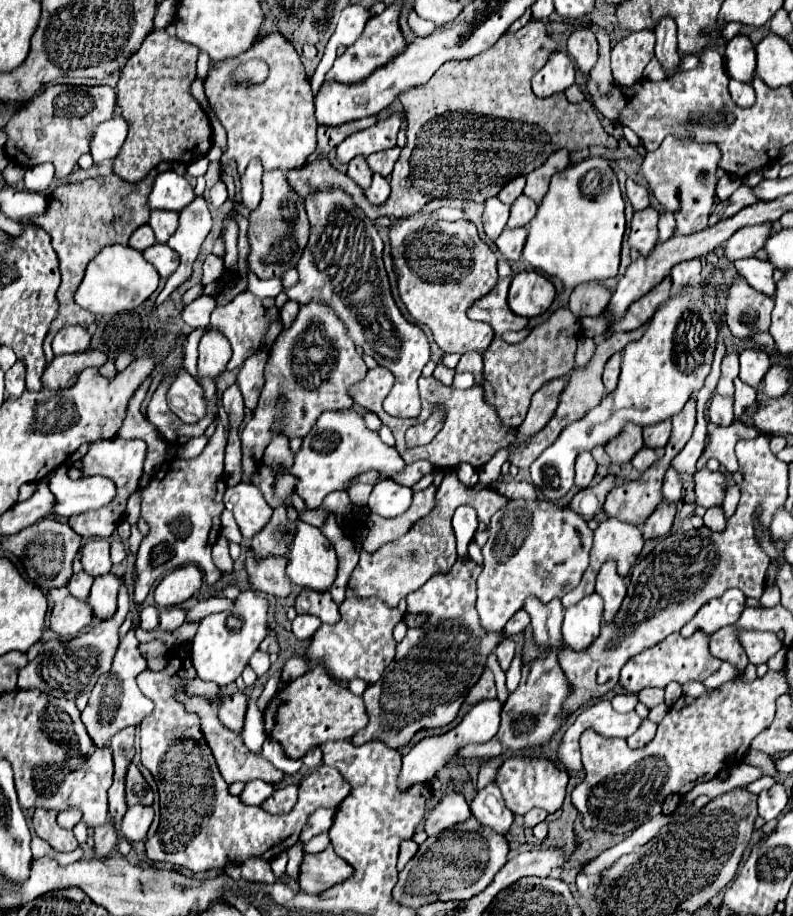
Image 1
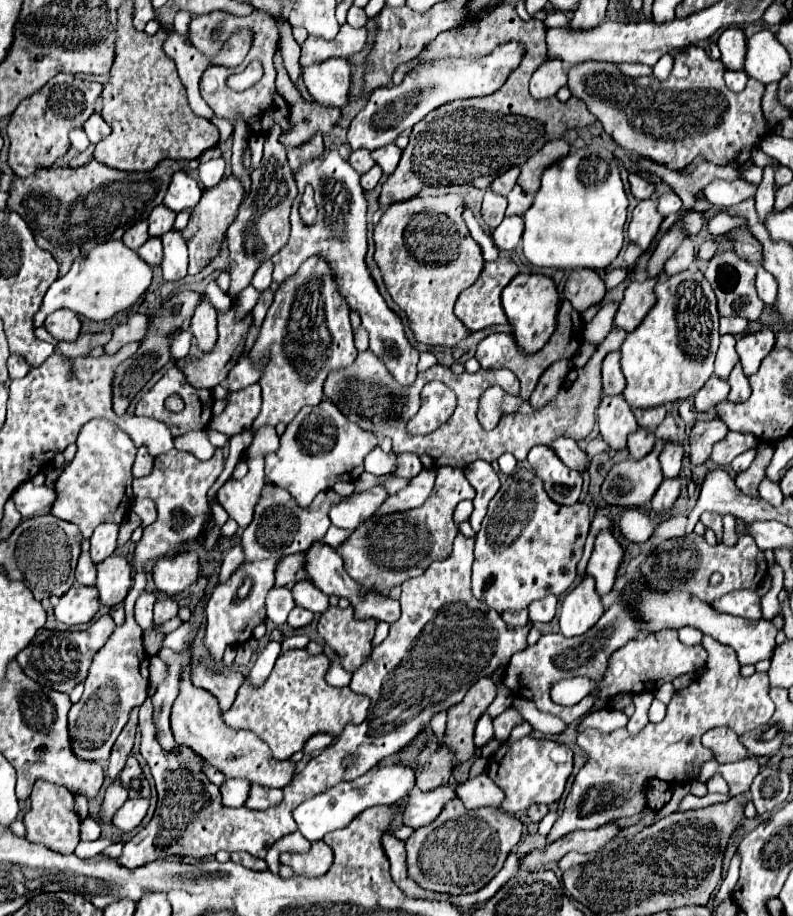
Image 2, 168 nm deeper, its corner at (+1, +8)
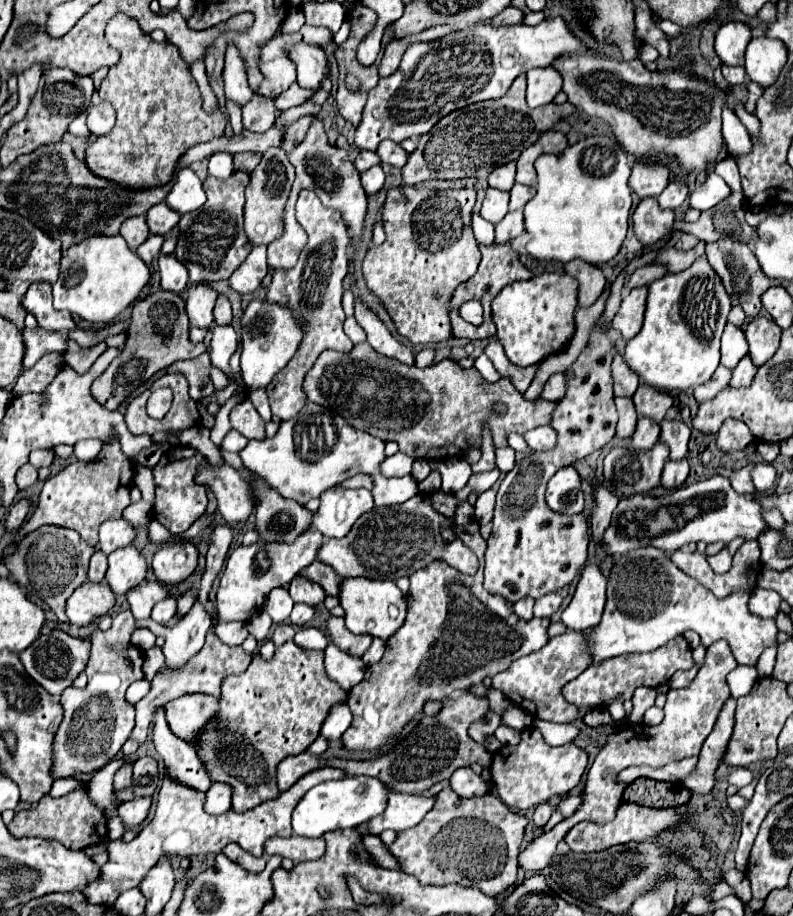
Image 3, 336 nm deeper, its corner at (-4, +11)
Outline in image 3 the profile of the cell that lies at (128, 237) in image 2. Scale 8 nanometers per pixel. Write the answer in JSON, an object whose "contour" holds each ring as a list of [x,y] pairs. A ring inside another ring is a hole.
{"contour":[[[135,216],[135,218],[127,218],[121,226],[121,232],[119,232],[131,250],[137,250],[147,238],[149,238],[149,228],[147,228],[147,220],[145,216]]]}

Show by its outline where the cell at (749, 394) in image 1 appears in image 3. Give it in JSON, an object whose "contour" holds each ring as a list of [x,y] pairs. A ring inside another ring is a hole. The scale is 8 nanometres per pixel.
{"contour":[[[743,356],[741,362],[737,364],[737,368],[733,370],[731,386],[733,388],[747,388],[747,386],[751,386],[751,382],[755,378],[755,372],[757,372],[757,368],[753,366],[751,358],[749,356]]]}

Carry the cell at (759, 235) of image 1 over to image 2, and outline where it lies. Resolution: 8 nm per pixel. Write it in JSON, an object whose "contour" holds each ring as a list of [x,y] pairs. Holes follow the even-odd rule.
{"contour":[[[706,241],[706,243],[702,243],[702,245],[698,247],[696,257],[698,257],[698,259],[708,261],[708,259],[712,259],[712,257],[714,257],[716,249],[718,249],[718,241]]]}

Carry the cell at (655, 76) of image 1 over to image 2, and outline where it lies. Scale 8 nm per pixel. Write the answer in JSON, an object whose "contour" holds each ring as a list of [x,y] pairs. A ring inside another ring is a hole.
{"contour":[[[670,53],[662,55],[662,57],[658,59],[658,63],[652,67],[652,69],[654,69],[654,75],[658,75],[658,77],[666,77],[666,75],[670,73],[670,63],[672,63],[672,55],[670,55]]]}

